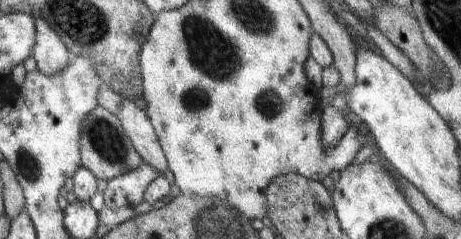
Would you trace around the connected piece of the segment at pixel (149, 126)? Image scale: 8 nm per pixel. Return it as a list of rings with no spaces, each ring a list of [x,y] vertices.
[[[125,99],[120,107],[120,113],[116,113],[128,131],[134,147],[142,155],[145,162],[156,167],[161,175],[170,178],[168,163],[162,153],[162,143],[158,136],[156,127],[149,114],[134,103],[132,99]]]

